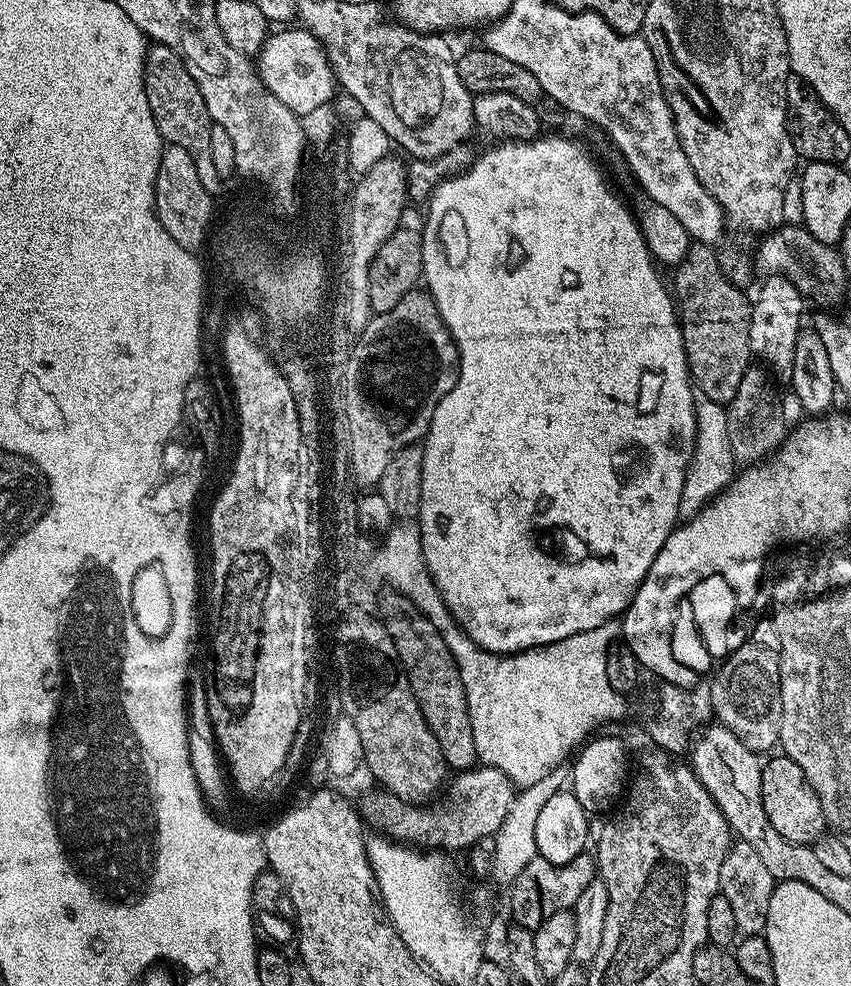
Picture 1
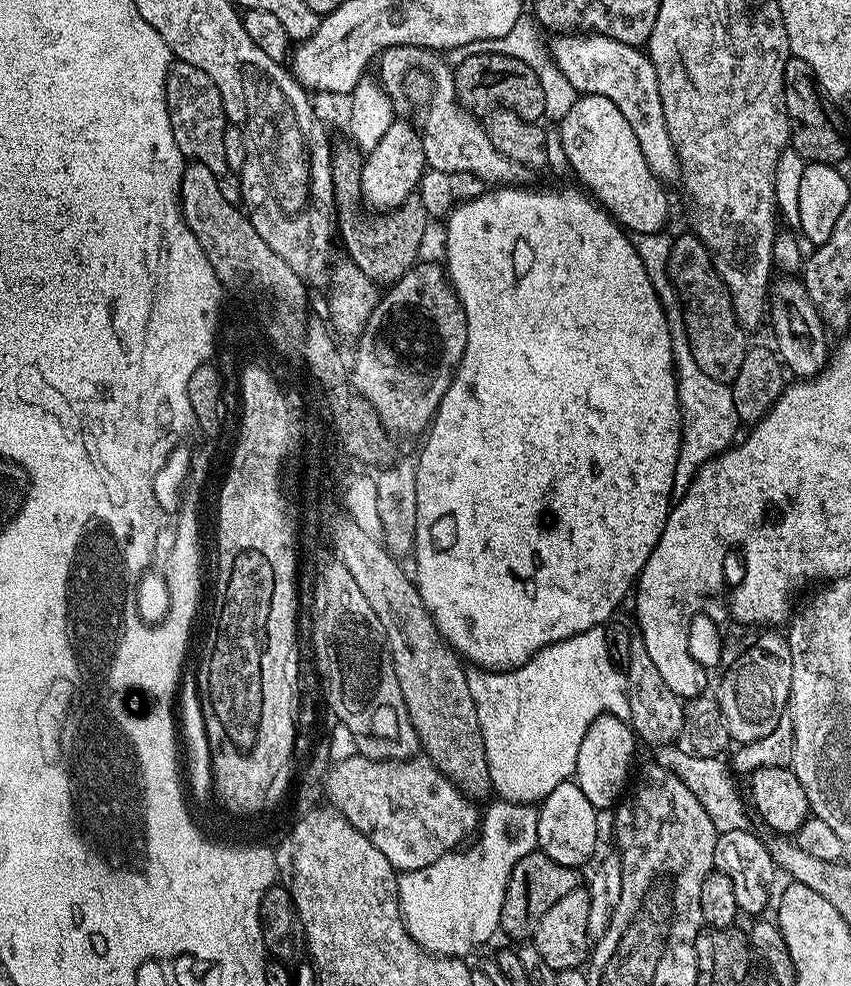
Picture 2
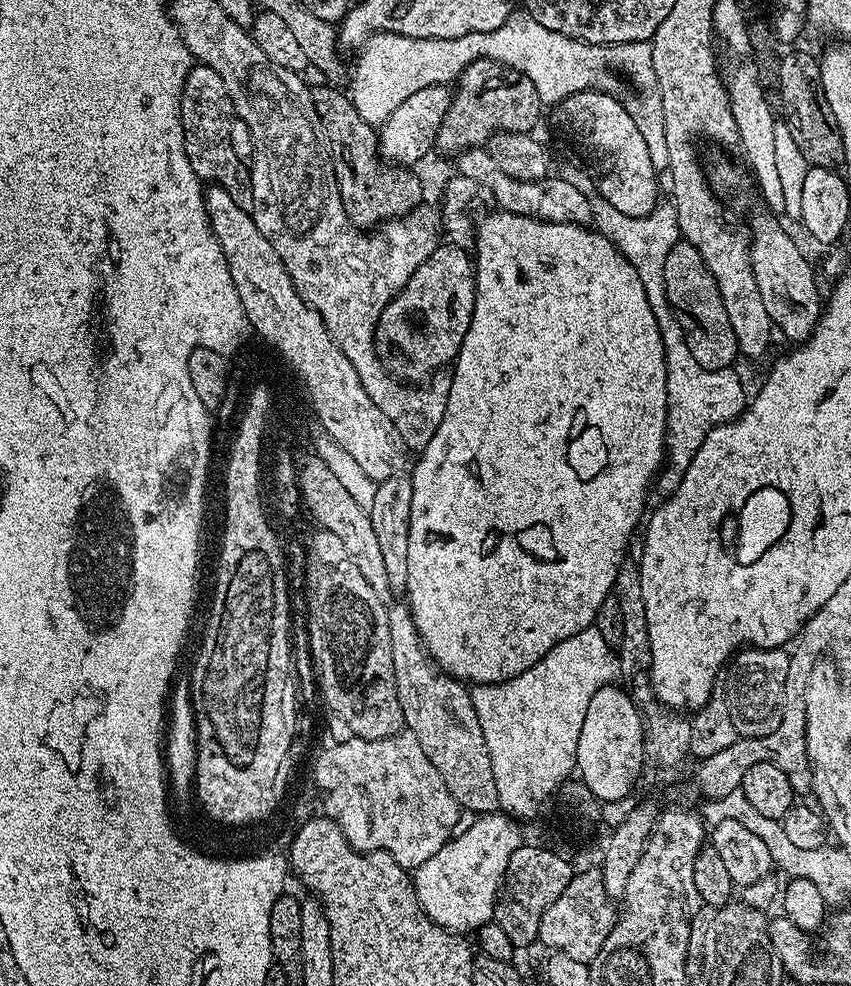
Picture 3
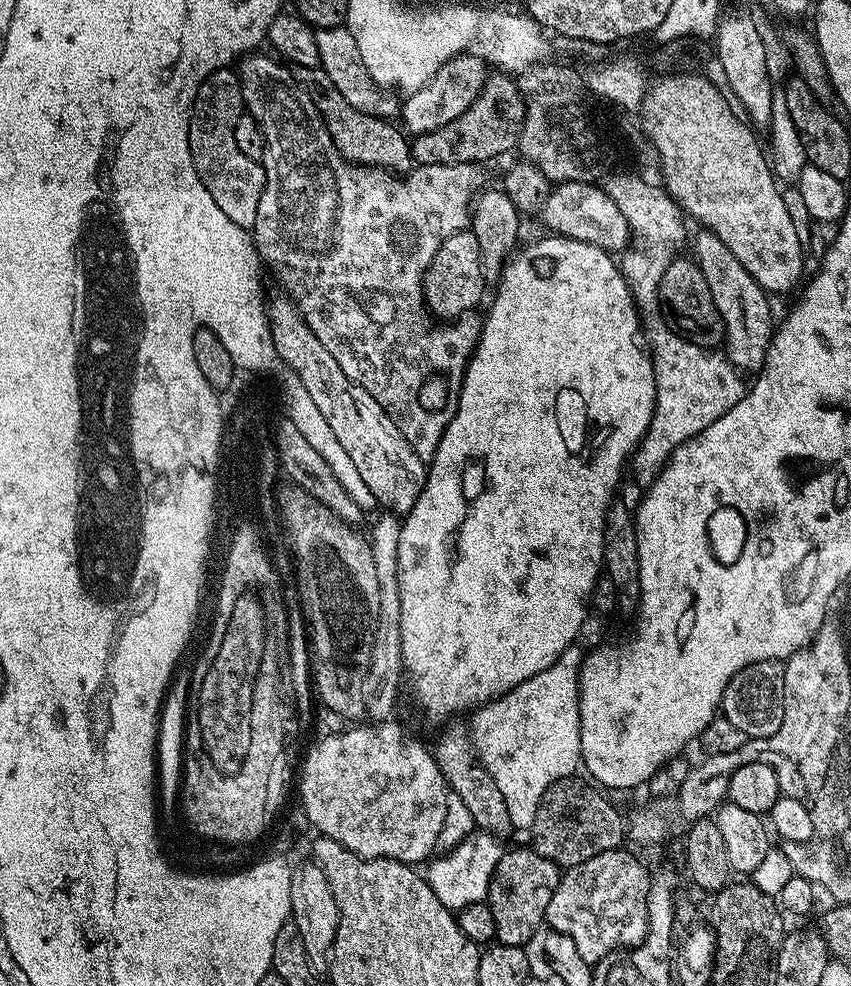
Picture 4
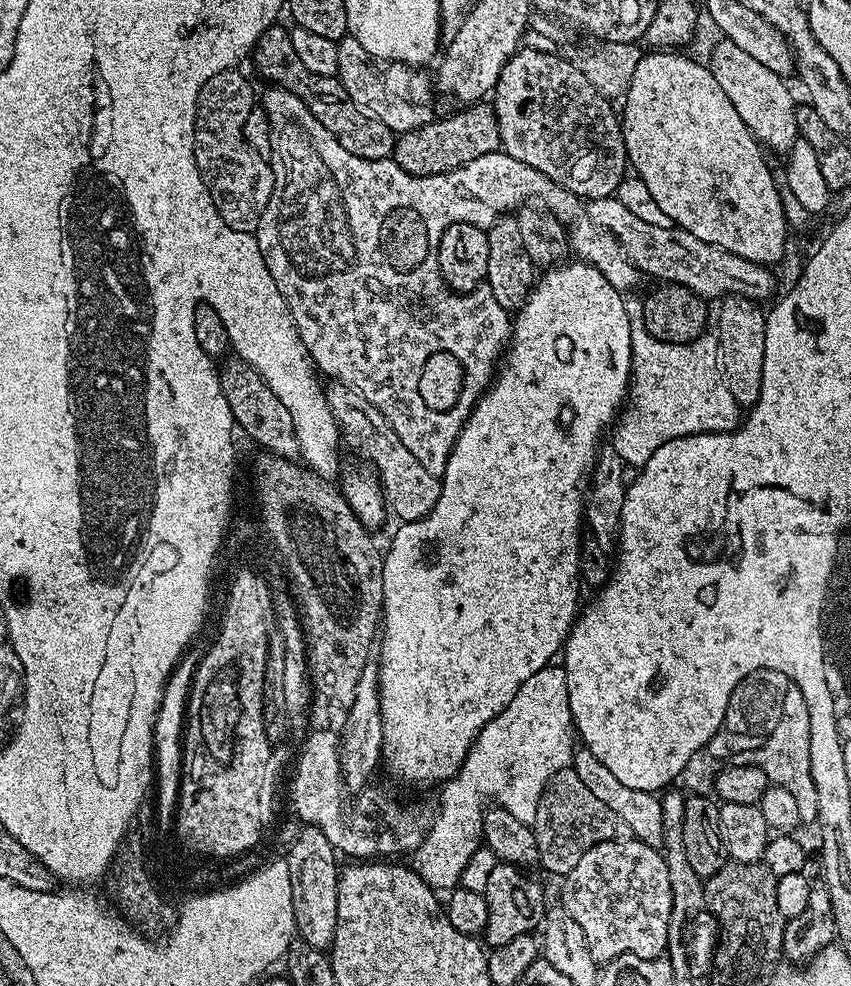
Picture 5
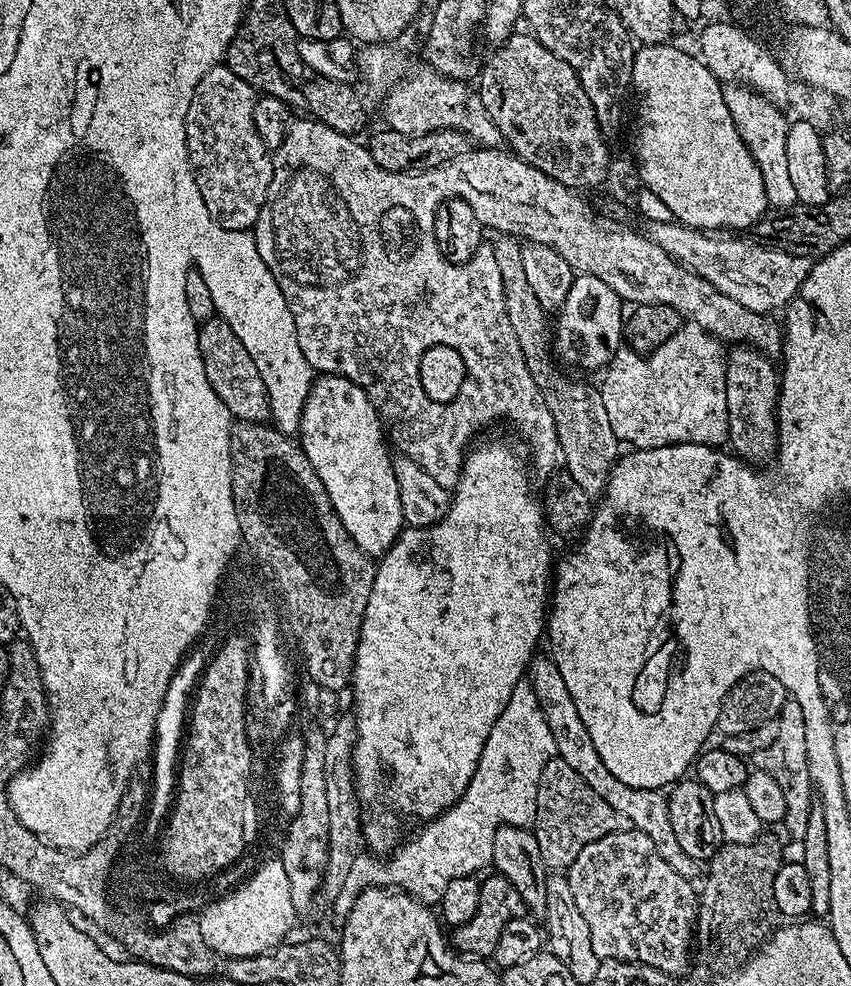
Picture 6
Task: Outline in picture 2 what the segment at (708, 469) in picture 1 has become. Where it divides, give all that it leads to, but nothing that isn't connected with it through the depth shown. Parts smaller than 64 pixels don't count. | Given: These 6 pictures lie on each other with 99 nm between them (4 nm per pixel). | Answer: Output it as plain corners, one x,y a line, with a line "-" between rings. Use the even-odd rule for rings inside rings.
655,232
636,236
634,243
638,250
638,258
642,258
642,266
646,266
646,274
650,274
650,282
662,302
662,310
666,314
666,322
670,326
672,357
676,363
676,385
680,403
680,453
678,454
678,466
674,470
674,486
672,487
673,501
677,501
686,494
690,482
707,460
713,460
720,453
732,447
737,439
738,421
731,387
722,382
714,382
714,378
710,378
710,374
702,374
702,366
698,366
698,362
694,362
694,354
690,350
690,342
684,325
684,312
680,308
678,294
668,277
672,241
671,235

